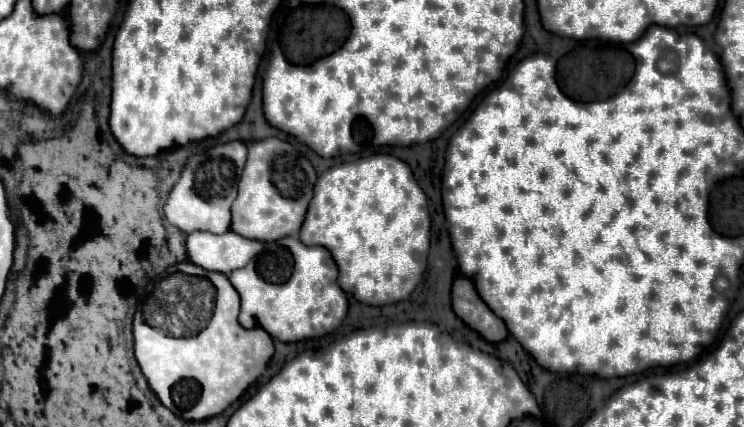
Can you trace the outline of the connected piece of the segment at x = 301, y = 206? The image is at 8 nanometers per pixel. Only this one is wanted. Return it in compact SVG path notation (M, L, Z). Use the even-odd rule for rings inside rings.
M266 138L248 146L248 164L240 176L238 196L232 204L230 230L260 242L280 240L280 236L294 236L300 232L306 208L312 198L316 172L306 158L302 158L292 144L278 138Z

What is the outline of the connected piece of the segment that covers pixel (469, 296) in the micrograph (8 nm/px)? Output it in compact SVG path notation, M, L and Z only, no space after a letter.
M458 276L452 286L452 310L468 328L478 332L484 340L492 344L506 340L506 324L480 300L474 284L464 276Z

